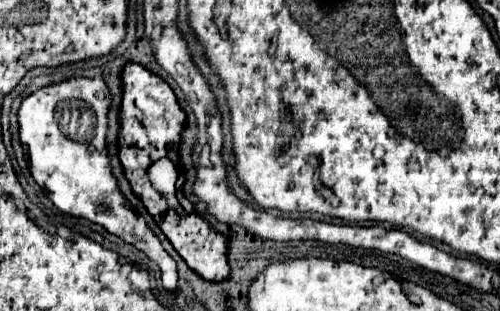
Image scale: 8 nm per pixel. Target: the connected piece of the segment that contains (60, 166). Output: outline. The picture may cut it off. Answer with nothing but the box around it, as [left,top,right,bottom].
[18,76,178,290]

